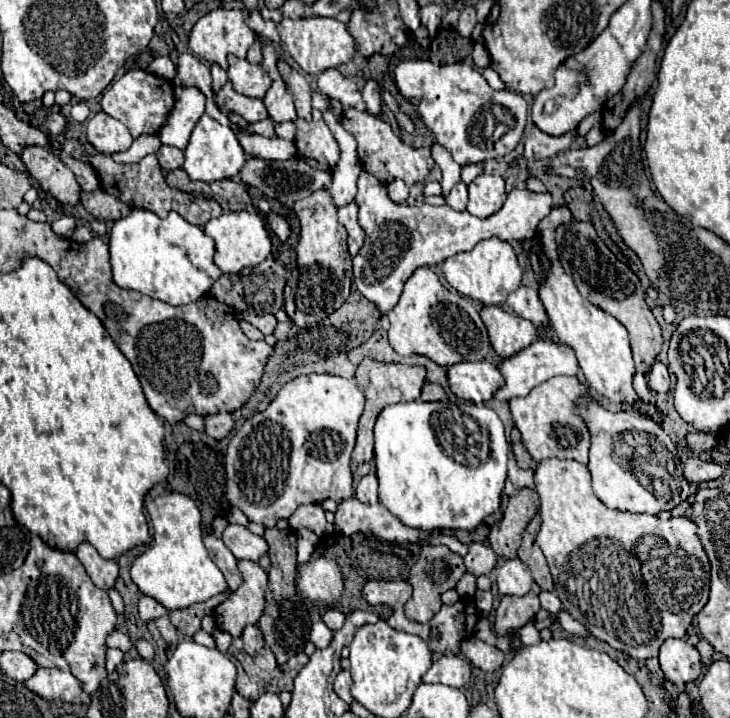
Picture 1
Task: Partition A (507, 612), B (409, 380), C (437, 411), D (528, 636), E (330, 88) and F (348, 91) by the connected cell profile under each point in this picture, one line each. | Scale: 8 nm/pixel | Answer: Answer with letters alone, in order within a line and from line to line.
A
B
C
D
E F

